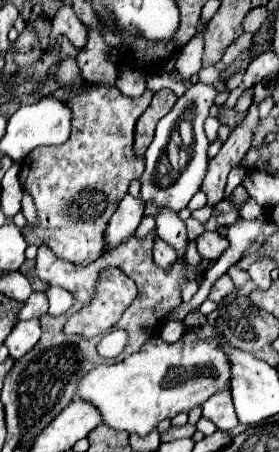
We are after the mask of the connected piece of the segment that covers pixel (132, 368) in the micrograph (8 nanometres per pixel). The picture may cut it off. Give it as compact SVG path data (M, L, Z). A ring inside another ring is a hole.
M184 332L179 343L167 345L161 337L149 339L137 353L115 365L91 369L77 387L77 399L95 405L103 423L117 431L147 435L163 419L173 419L181 411L203 405L213 393L229 389L231 369L219 347L223 335L211 341L199 341L195 333Z

